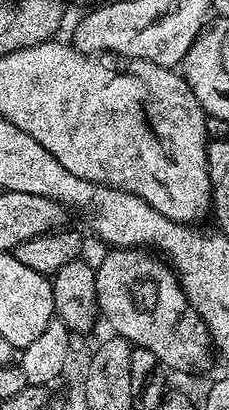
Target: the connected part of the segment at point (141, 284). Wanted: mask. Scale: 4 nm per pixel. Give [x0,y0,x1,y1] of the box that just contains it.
[96,248,213,371]

